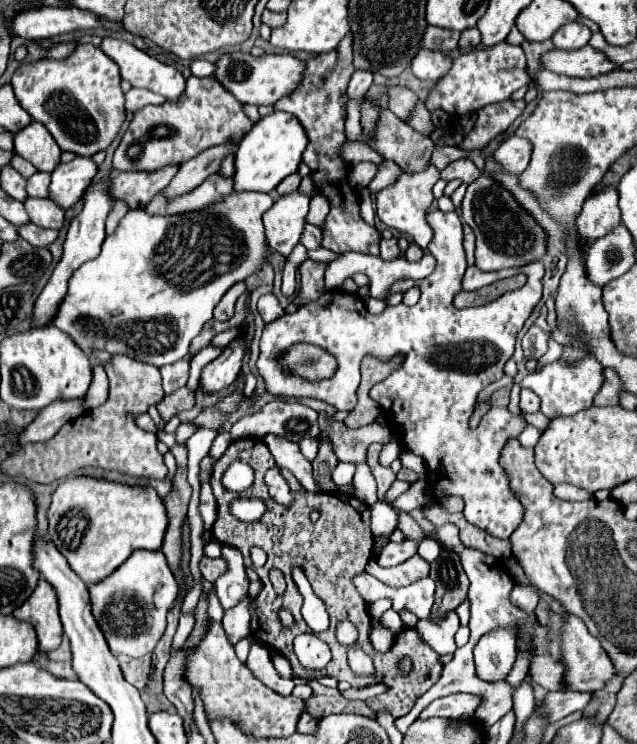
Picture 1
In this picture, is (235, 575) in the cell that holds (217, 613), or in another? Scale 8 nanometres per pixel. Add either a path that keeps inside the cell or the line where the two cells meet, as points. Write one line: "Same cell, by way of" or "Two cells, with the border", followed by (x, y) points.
Two cells, with the border (214, 583), (217, 595), (219, 597), (219, 601), (221, 602), (223, 609), (225, 610)

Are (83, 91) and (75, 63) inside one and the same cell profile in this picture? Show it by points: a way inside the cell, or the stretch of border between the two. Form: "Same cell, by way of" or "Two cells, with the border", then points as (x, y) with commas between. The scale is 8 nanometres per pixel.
Same cell, by way of (87, 89)

